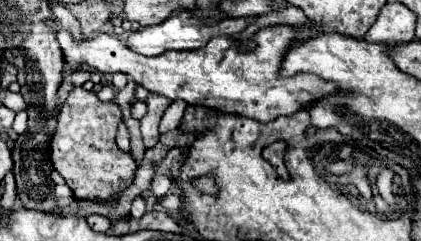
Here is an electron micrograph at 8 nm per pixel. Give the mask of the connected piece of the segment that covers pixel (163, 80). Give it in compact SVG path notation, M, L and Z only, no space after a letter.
M312 22L308 26L292 28L286 24L274 24L270 28L262 28L254 34L254 48L250 52L240 52L238 38L234 36L214 36L204 48L190 52L164 52L160 56L148 58L128 50L122 40L110 34L96 34L92 40L76 42L66 30L58 28L58 42L62 46L64 58L70 64L88 64L102 74L124 72L136 80L136 84L144 86L150 92L162 94L170 100L184 100L188 104L206 106L226 114L240 114L258 122L270 122L278 116L290 116L298 110L310 110L318 100L338 92L338 86L326 82L312 74L296 74L296 76L280 76L282 58L290 44L298 44L316 36L316 32L324 30L320 22Z

